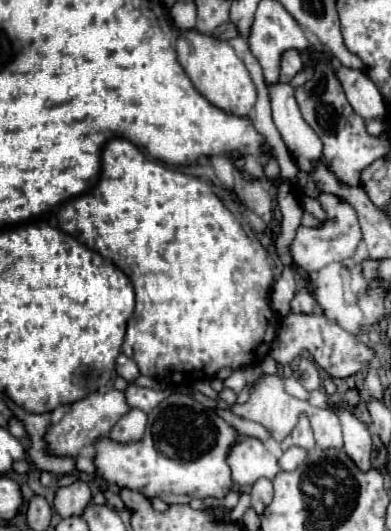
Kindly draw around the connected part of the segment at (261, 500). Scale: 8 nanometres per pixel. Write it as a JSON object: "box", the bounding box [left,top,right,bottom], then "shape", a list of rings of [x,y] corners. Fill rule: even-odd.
{"box":[251,479,273,515],"shape":[[[257,479],[251,489],[251,499],[253,499],[253,509],[257,515],[265,511],[265,507],[273,501],[273,483],[269,479]]]}

